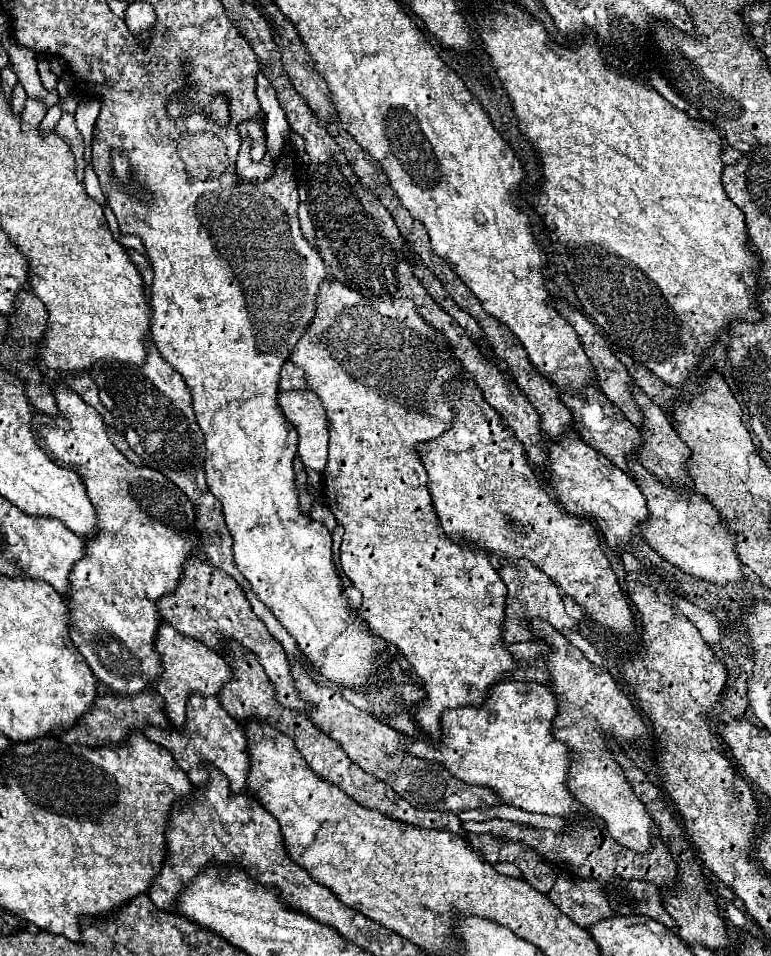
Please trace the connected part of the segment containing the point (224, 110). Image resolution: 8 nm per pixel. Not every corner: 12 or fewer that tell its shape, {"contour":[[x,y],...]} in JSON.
{"contour":[[215,97],[207,115],[217,125],[229,123],[229,101]]}

